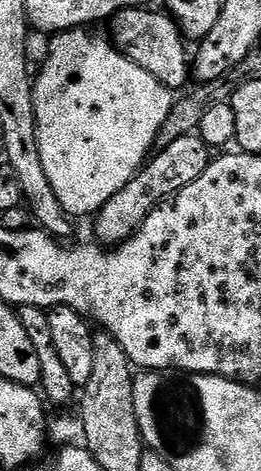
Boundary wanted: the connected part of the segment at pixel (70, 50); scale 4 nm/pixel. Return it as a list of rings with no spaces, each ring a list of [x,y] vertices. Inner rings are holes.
[[[77,28],[53,37],[56,39],[48,46],[48,63],[41,68],[40,74],[38,70],[32,92],[42,168],[46,168],[46,180],[50,180],[54,196],[58,196],[58,204],[62,204],[70,216],[95,215],[114,192],[132,179],[148,161],[162,128],[162,120],[166,120],[174,101],[173,91],[154,80],[150,72],[134,65],[107,37],[99,38],[88,33],[92,32]]]

